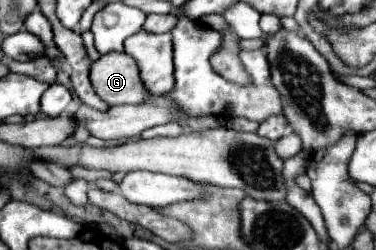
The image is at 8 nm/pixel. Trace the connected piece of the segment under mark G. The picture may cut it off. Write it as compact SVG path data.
M107 53L91 63L89 73L95 93L109 105L141 103L149 93L141 87L137 63L125 53Z

